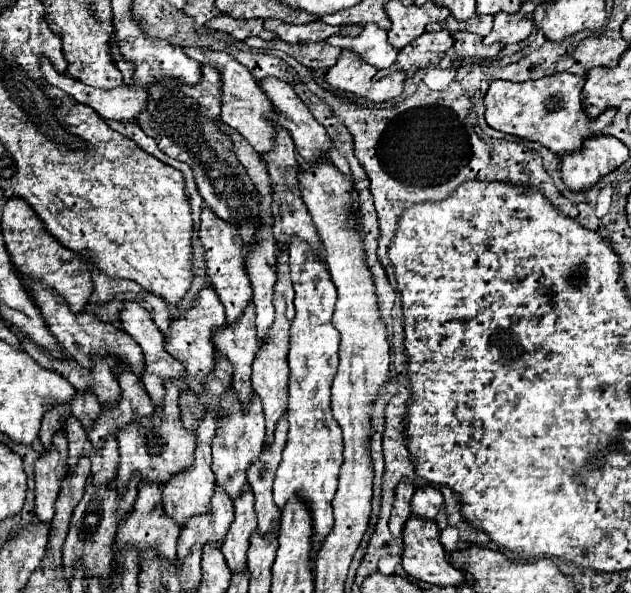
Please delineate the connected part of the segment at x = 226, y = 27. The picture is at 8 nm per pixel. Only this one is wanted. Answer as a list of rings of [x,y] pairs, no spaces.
[[[216,16],[210,22],[206,22],[204,26],[210,30],[218,30],[224,32],[228,36],[232,36],[234,40],[244,40],[248,36],[260,36],[266,38],[264,28],[262,28],[264,20],[236,20],[236,18],[228,18],[228,16]]]

